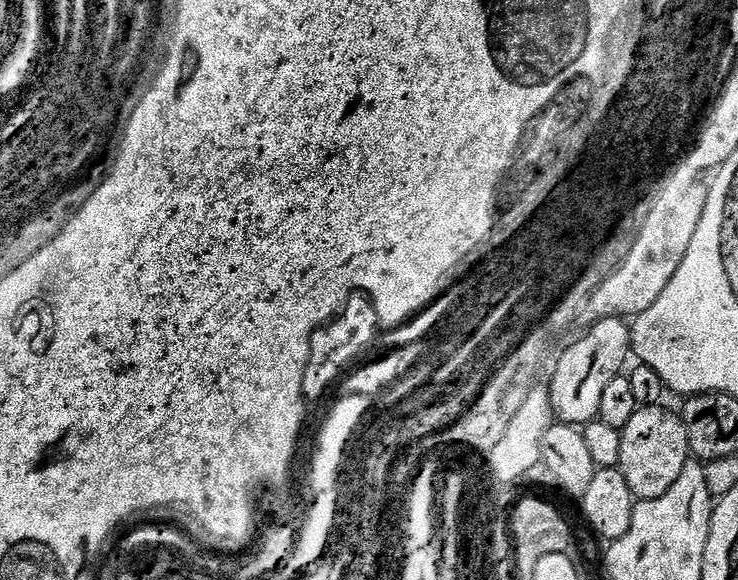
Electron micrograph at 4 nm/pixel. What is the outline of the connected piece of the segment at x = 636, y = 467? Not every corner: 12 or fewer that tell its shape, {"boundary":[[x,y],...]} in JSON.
{"boundary":[[637,407],[620,473],[637,501],[662,498],[688,465],[686,426]]}

